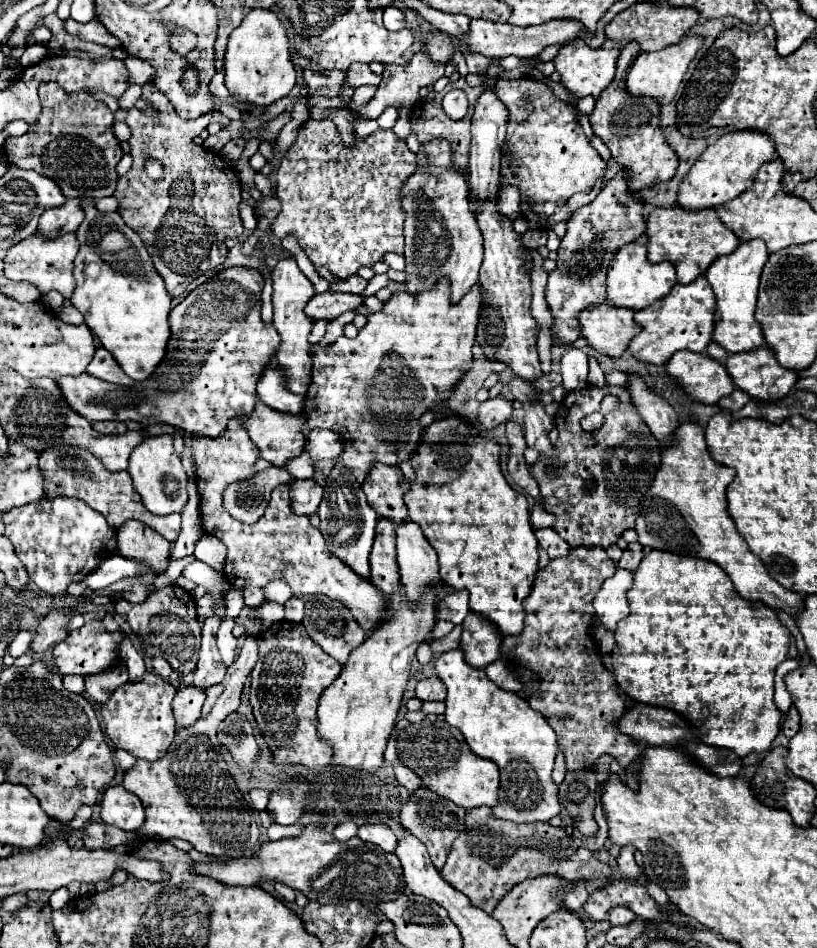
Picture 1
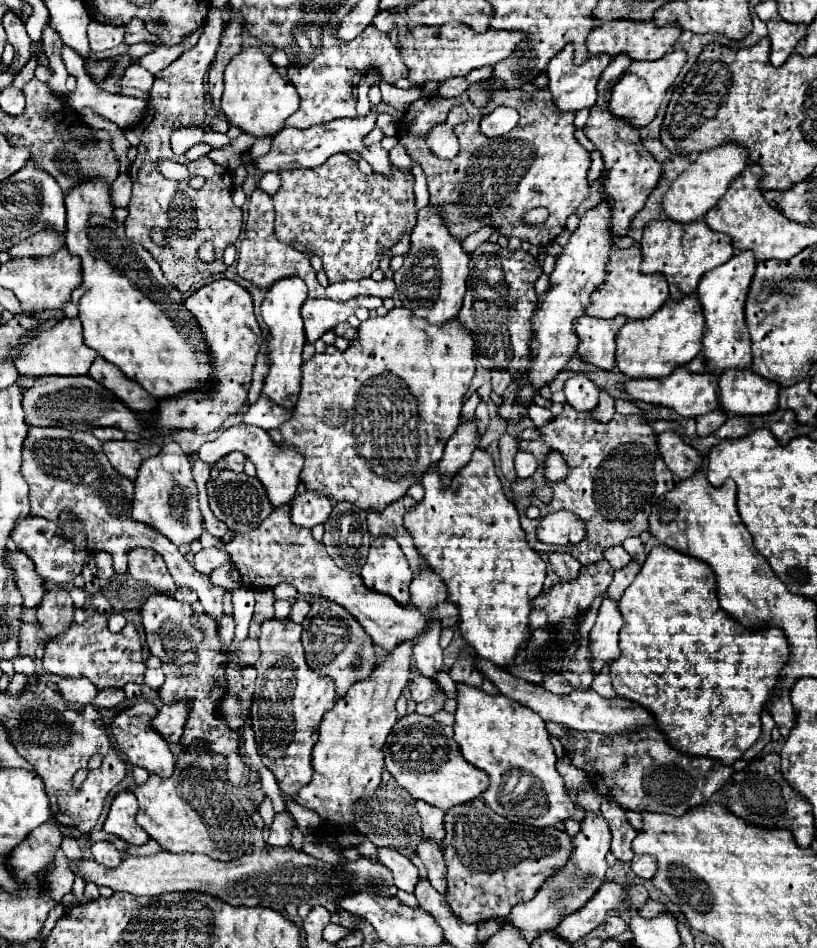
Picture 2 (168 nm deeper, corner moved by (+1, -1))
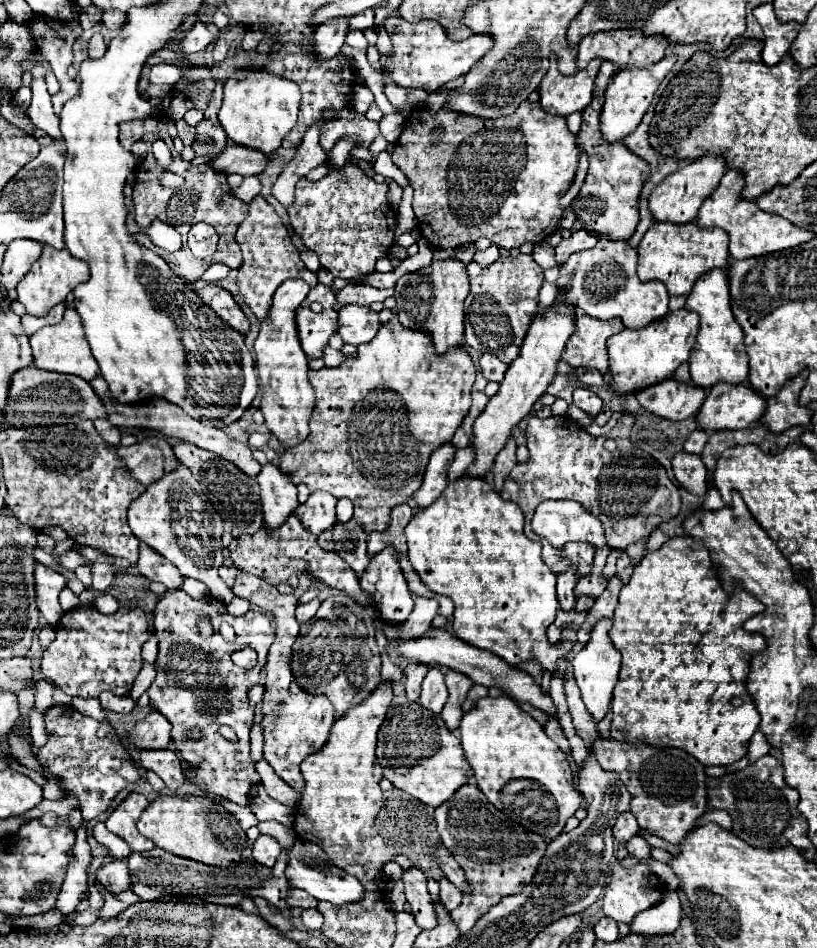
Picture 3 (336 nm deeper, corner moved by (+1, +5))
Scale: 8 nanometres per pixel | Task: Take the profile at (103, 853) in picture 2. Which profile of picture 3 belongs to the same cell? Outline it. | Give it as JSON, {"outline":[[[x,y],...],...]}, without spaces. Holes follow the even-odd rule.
{"outline":[[[111,860],[107,866],[97,870],[97,882],[103,884],[113,896],[131,890],[131,876],[125,860]]]}

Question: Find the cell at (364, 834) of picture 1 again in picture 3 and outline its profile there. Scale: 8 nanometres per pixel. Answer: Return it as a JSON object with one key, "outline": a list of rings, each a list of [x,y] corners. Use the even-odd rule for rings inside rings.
{"outline":[[[411,868],[403,872],[403,884],[405,884],[405,896],[407,902],[411,904],[411,914],[415,916],[415,922],[421,930],[431,930],[435,928],[437,922],[437,912],[431,902],[429,890],[427,890],[427,876],[419,868]]]}

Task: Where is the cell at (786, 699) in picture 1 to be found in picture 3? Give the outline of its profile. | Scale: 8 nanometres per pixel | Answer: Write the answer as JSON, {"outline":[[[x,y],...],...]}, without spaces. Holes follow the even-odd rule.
{"outline":[[[757,730],[749,742],[748,756],[750,764],[756,762],[759,758],[768,754],[770,750],[764,734]]]}

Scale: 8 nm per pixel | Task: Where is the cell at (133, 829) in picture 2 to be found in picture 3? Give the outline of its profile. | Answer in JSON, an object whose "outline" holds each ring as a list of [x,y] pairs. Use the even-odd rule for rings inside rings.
{"outline":[[[133,792],[113,810],[113,814],[105,822],[107,828],[119,838],[123,838],[133,852],[145,852],[155,848],[155,844],[149,838],[141,836],[137,830],[137,820],[141,818],[147,806],[149,806],[149,800],[143,794]]]}

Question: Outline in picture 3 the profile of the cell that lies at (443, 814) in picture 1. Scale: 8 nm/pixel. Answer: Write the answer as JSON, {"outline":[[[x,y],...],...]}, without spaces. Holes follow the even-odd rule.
{"outline":[[[441,880],[441,882],[439,882],[439,888],[441,888],[441,902],[443,902],[443,906],[445,906],[449,912],[455,910],[455,908],[461,904],[463,894],[461,894],[449,880]]]}

